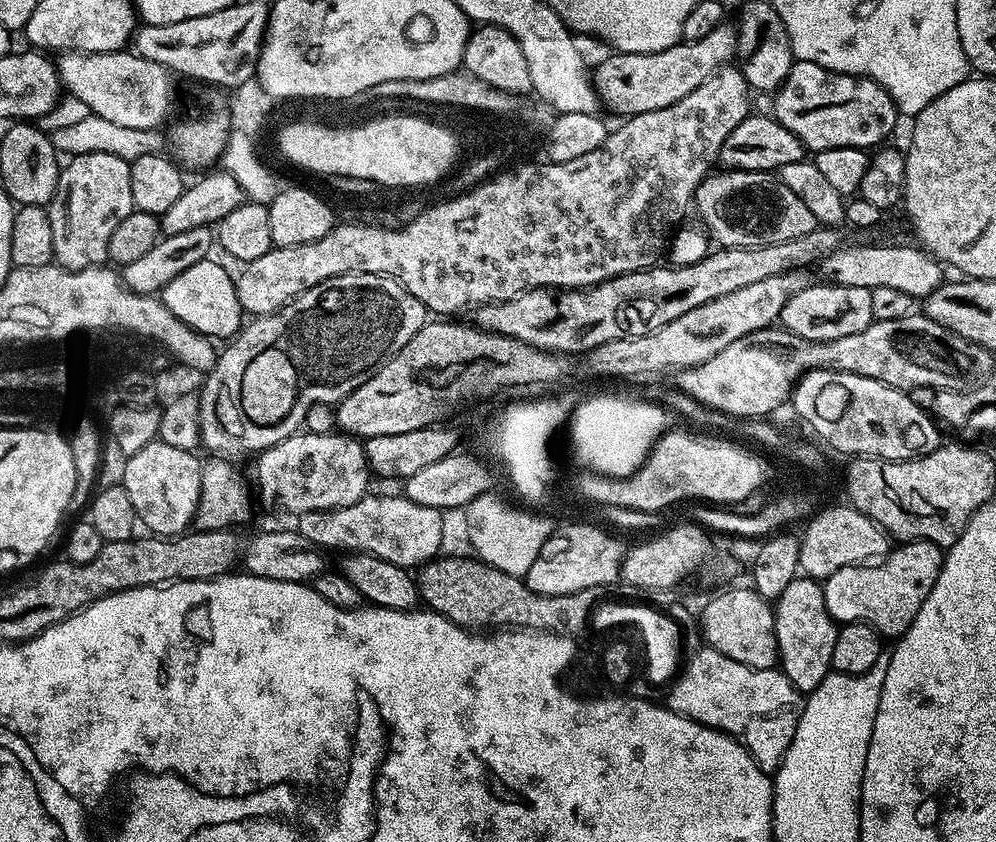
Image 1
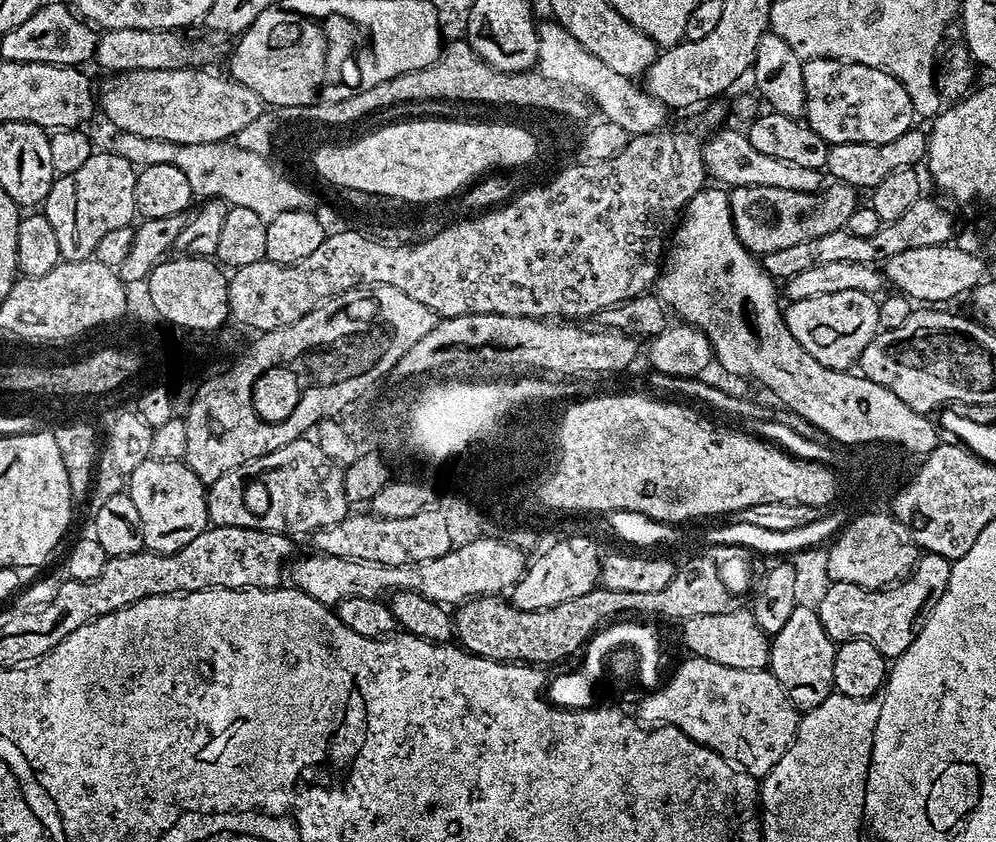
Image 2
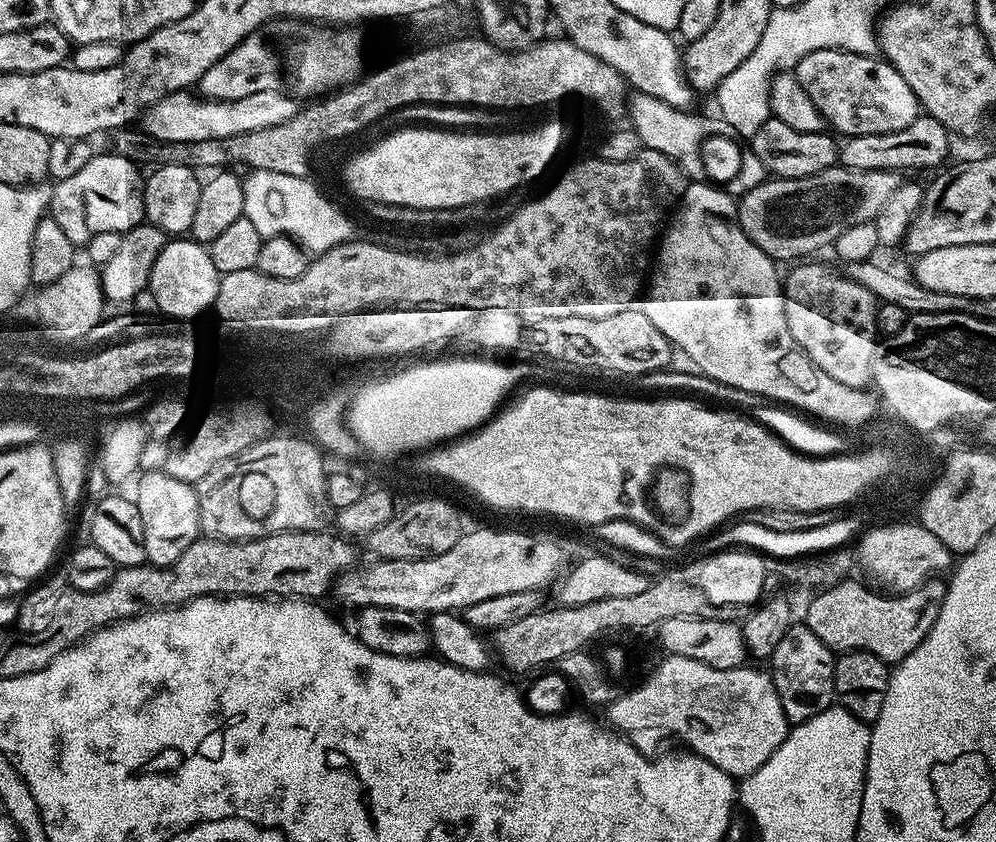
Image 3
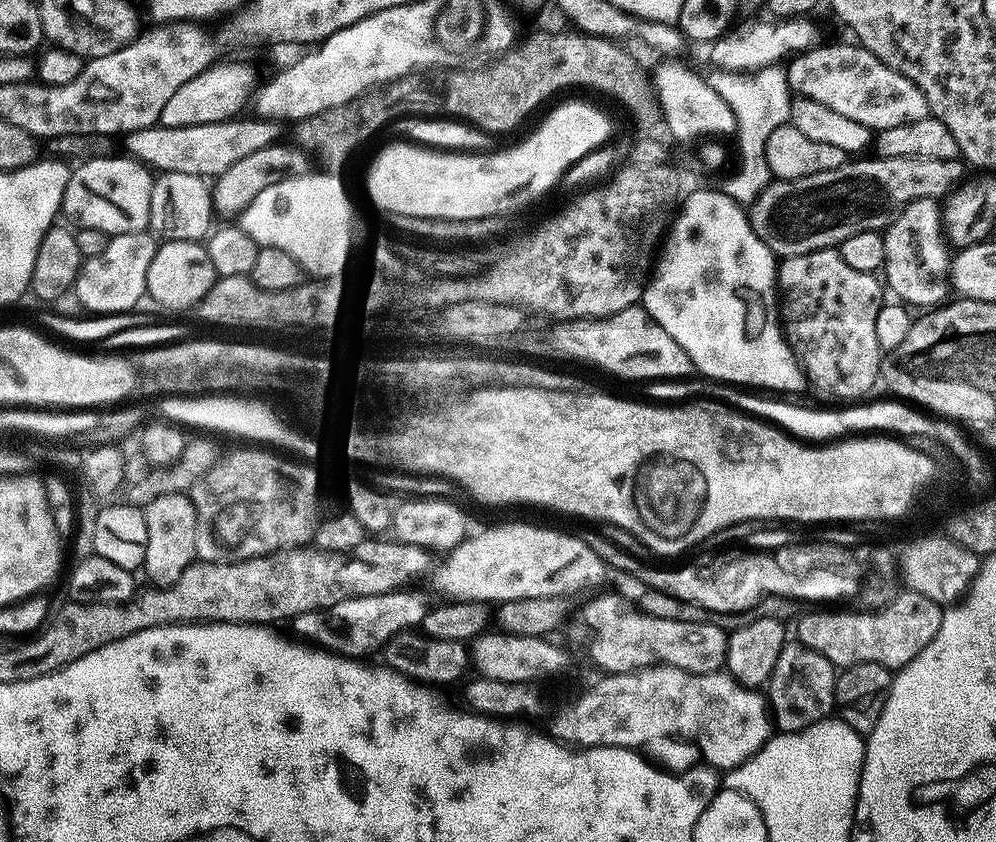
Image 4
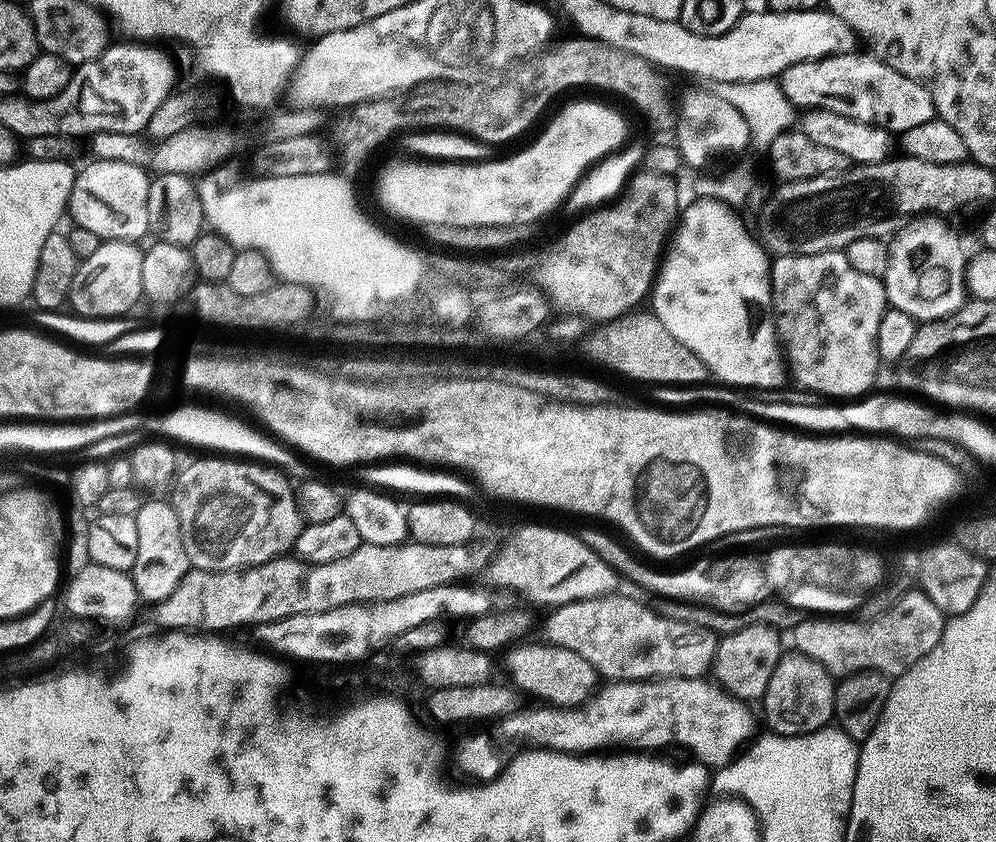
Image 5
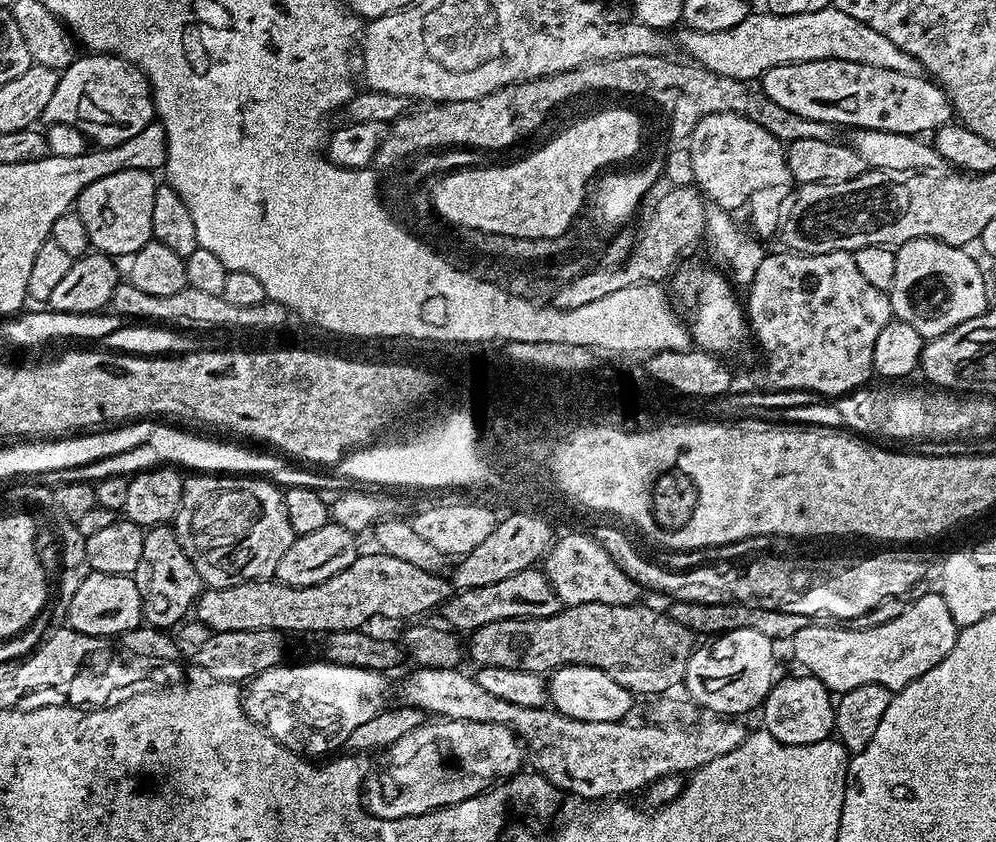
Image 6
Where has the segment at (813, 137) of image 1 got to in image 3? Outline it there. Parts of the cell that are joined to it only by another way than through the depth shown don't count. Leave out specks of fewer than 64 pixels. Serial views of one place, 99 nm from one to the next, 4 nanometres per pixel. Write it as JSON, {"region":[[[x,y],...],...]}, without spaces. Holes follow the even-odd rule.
{"region":[[[840,48],[814,50],[814,54],[806,54],[806,58],[802,58],[802,62],[796,64],[794,75],[802,90],[810,94],[814,106],[824,115],[825,125],[833,133],[844,138],[862,134],[890,134],[898,130],[906,130],[906,126],[910,126],[910,122],[914,122],[922,112],[914,90],[906,86],[906,78],[902,78],[902,74],[898,74],[898,70],[894,70],[892,64],[876,54],[863,56],[853,52],[843,52]]]}

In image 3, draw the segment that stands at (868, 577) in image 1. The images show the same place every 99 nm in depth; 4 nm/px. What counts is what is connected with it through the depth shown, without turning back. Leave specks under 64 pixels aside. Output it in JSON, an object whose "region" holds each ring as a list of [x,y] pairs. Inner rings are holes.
{"region":[[[849,578],[832,587],[825,587],[823,590],[817,591],[813,595],[809,613],[806,614],[803,623],[807,624],[810,630],[814,630],[814,634],[818,634],[818,638],[822,638],[824,645],[832,649],[833,653],[869,652],[877,656],[879,660],[883,660],[885,664],[895,666],[905,660],[917,646],[925,643],[926,634],[930,634],[930,630],[942,610],[945,591],[945,581],[933,578],[924,581],[913,592],[879,596],[878,593],[863,588],[856,578]]]}

